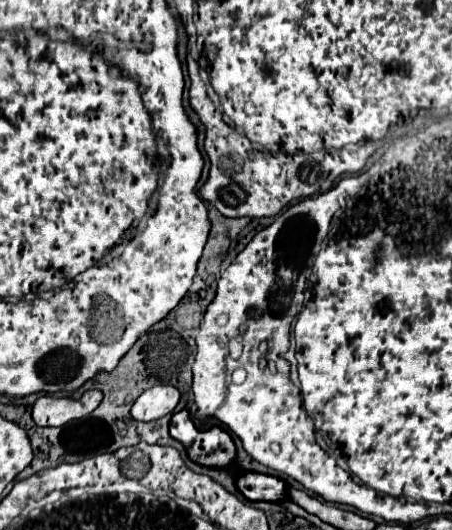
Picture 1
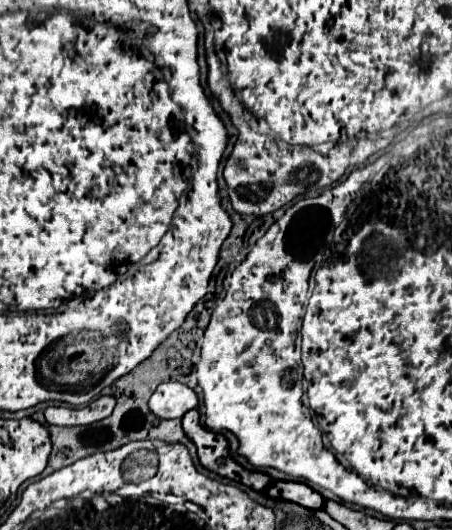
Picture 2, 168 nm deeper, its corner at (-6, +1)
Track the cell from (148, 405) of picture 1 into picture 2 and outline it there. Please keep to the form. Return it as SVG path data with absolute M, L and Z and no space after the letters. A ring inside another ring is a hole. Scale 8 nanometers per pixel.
M181 382L159 384L149 400L149 408L159 418L183 418L189 410L197 408L197 394Z

